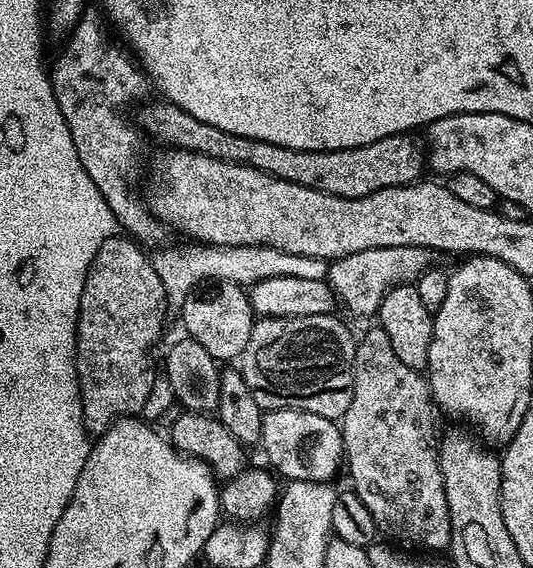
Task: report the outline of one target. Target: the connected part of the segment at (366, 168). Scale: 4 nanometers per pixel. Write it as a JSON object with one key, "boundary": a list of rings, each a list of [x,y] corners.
{"boundary":[[[146,100],[136,110],[138,113],[135,121],[146,134],[151,133],[163,144],[169,145],[165,147],[186,149],[211,158],[253,166],[281,181],[299,183],[301,186],[311,187],[325,194],[341,198],[363,198],[387,187],[414,184],[422,176],[423,155],[422,152],[421,155],[417,152],[408,134],[387,136],[363,147],[335,151],[284,148],[279,144],[252,141],[245,136],[219,131],[217,127],[195,119],[195,115],[187,115],[187,111],[183,111],[170,101],[153,100]]]}

